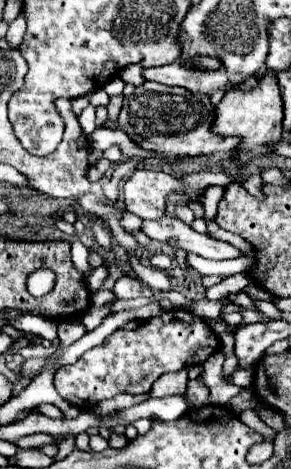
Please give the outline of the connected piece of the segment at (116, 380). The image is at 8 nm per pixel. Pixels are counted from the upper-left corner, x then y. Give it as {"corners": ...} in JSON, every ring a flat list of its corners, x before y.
{"corners":[[169,309,157,317,145,319,137,329,117,329,103,345,85,351,77,363,61,367,55,373,55,389,63,399,79,409,93,409,103,399,115,395,145,395,151,385,169,371,181,371,191,365,207,361,207,357,219,351,221,343,211,327,187,309]]}

